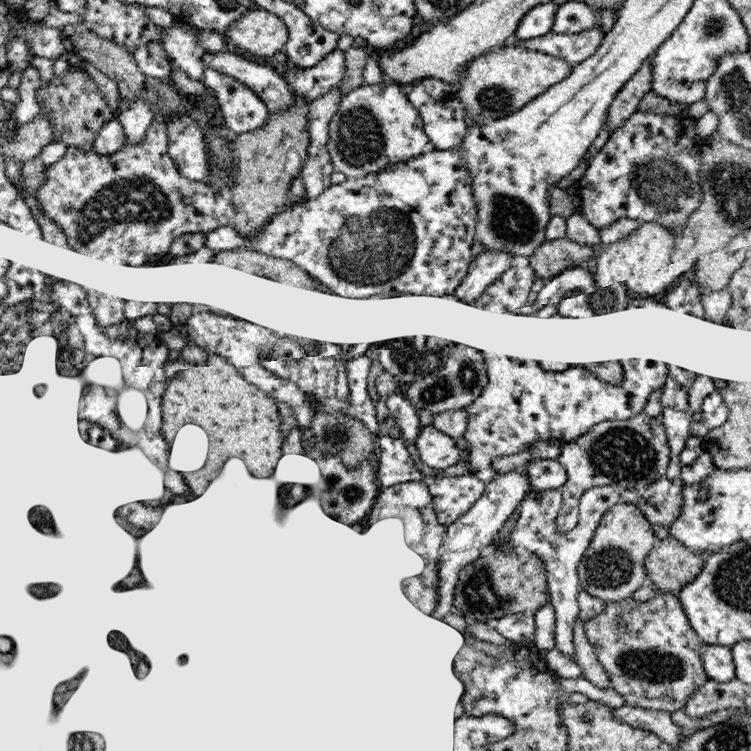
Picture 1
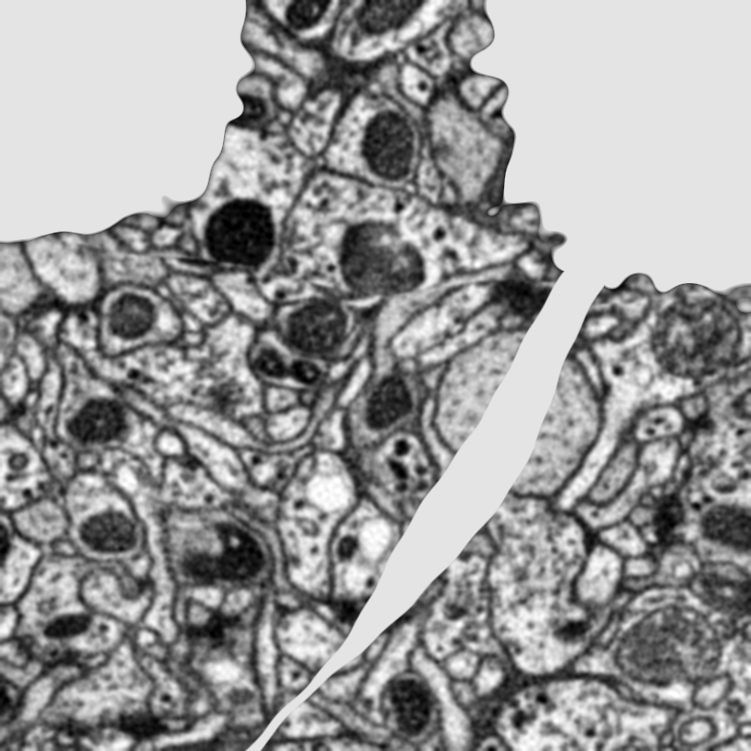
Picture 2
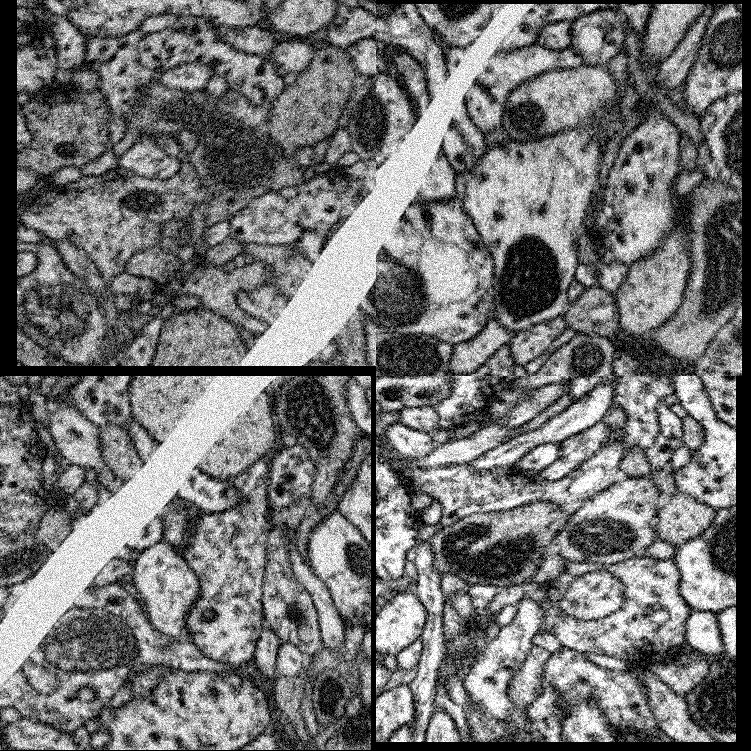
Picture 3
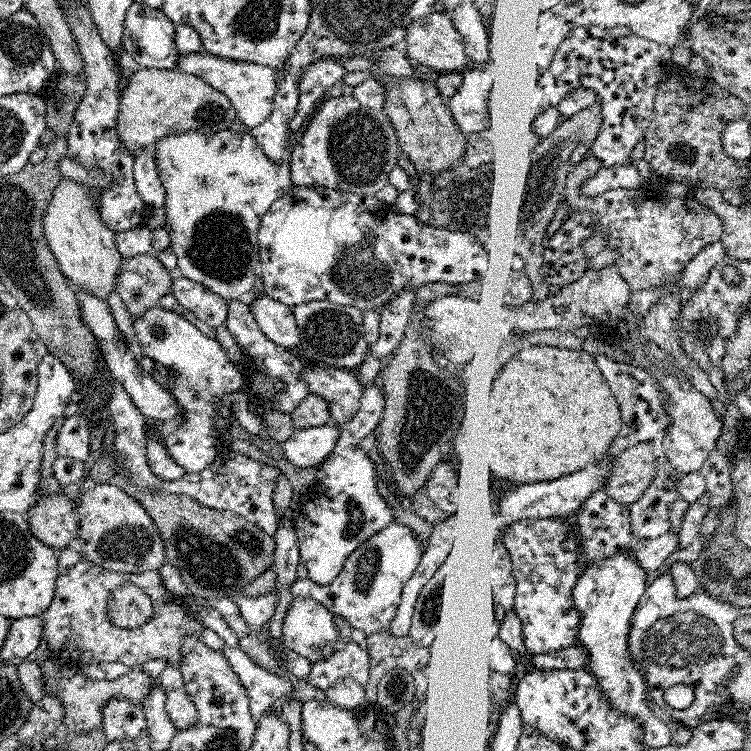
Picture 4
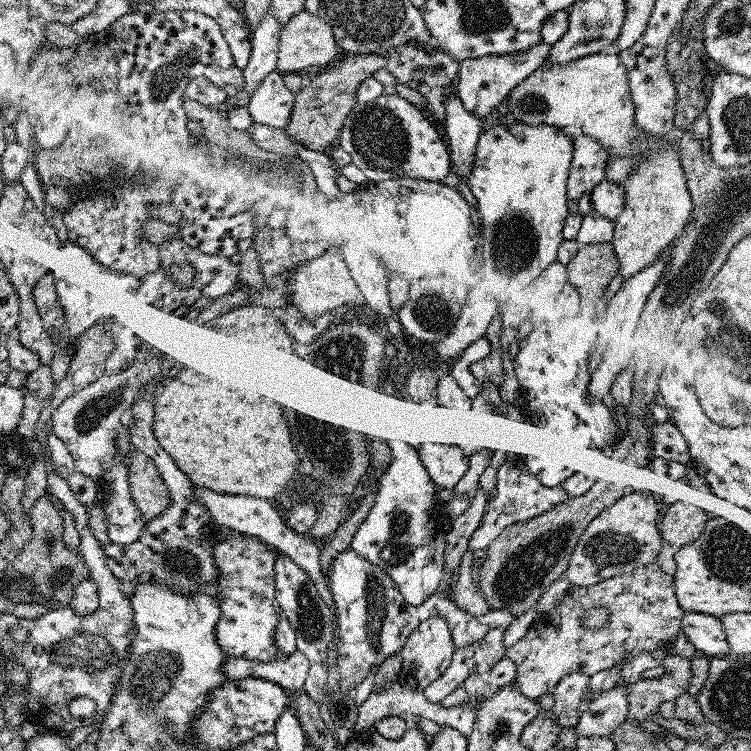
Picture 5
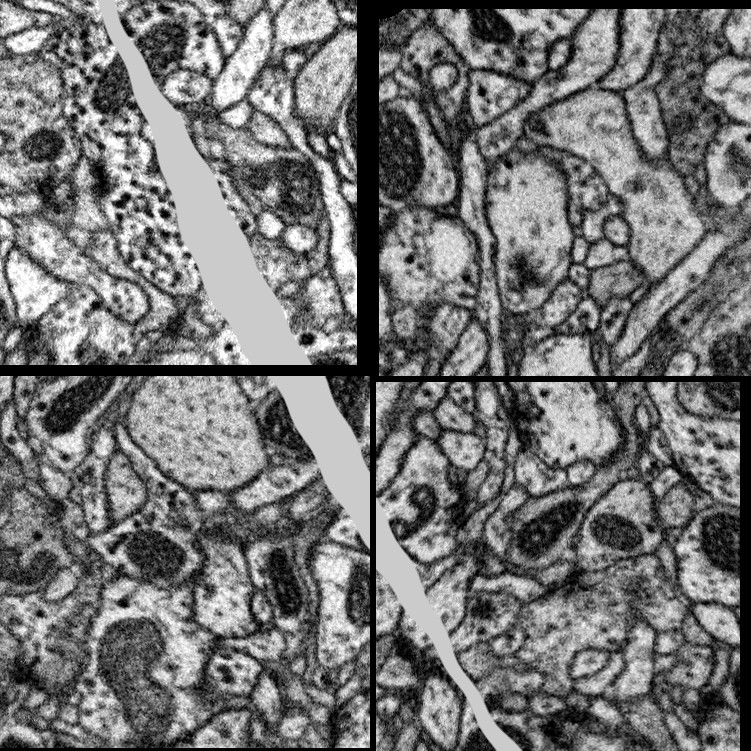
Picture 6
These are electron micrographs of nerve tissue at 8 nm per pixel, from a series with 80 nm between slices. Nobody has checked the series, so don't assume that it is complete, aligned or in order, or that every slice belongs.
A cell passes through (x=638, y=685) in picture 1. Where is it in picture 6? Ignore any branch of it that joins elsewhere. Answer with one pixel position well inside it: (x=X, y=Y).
(x=590, y=611)

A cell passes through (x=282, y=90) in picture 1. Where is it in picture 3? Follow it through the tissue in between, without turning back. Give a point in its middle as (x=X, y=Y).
(x=295, y=55)

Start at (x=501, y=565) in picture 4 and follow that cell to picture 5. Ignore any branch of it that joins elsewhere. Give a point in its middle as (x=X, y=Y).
(x=311, y=620)

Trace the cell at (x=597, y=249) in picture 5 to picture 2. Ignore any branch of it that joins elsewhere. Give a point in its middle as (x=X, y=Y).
(x=134, y=266)

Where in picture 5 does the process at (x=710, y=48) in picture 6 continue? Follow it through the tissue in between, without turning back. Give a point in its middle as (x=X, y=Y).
(x=694, y=75)

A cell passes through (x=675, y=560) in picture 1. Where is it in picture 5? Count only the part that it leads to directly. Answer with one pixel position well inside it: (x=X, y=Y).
(x=685, y=521)

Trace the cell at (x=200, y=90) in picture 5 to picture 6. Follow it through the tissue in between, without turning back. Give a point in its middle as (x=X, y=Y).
(x=187, y=88)

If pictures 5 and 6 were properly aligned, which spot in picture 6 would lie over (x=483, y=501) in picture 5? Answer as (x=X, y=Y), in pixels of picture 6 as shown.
(x=500, y=478)

